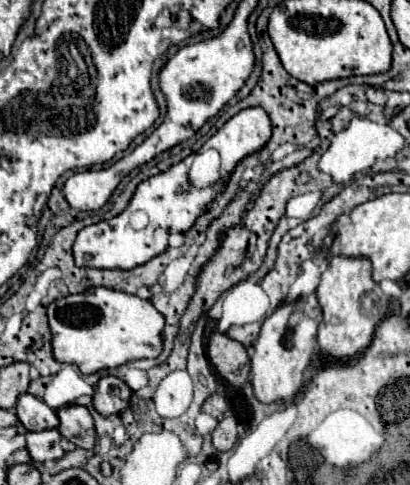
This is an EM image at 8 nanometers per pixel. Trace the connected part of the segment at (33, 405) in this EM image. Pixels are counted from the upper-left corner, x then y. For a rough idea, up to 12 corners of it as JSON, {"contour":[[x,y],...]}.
{"contour":[[30,393],[18,397],[16,413],[26,431],[60,425],[56,411]]}

